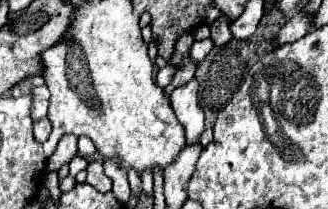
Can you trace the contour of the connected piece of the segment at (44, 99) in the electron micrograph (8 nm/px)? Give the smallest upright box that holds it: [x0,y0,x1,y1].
[31,85,49,121]

